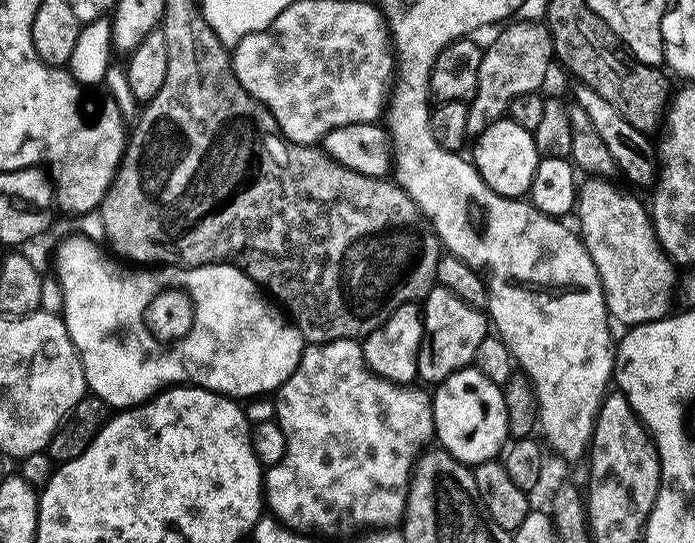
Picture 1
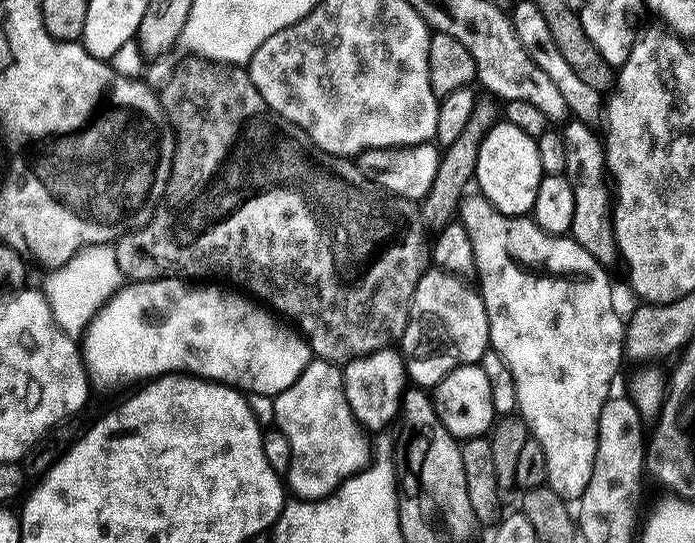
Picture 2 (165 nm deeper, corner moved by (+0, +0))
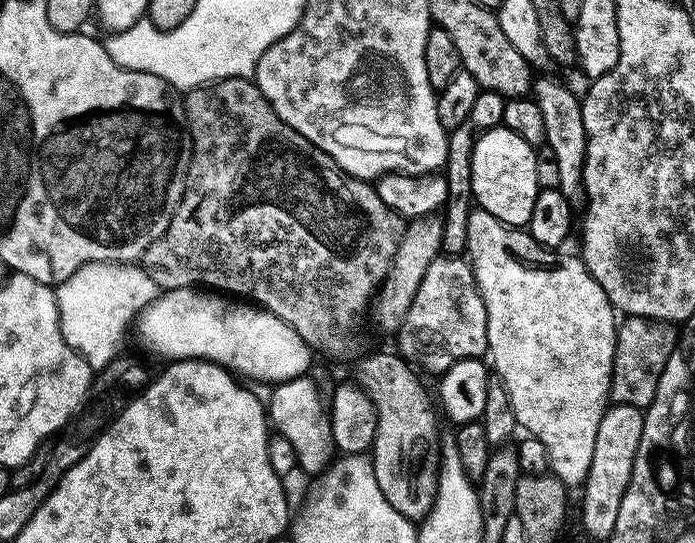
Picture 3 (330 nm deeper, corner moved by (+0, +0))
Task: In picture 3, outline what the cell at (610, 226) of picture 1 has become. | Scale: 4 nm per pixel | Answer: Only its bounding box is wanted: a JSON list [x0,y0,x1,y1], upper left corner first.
[531,79,586,206]

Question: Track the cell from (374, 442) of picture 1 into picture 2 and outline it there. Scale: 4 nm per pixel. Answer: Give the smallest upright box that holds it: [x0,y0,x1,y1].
[271,360,374,499]

